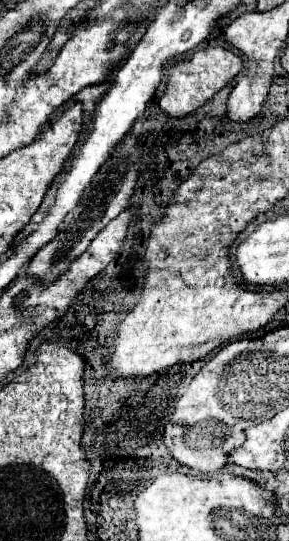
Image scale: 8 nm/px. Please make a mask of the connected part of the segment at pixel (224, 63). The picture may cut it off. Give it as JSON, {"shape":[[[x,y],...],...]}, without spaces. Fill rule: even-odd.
{"shape":[[[205,48],[201,52],[195,52],[191,60],[185,60],[169,70],[169,82],[163,98],[159,100],[161,110],[171,118],[183,118],[193,114],[199,106],[203,106],[207,100],[213,98],[223,86],[227,86],[243,68],[243,62],[239,54],[225,50],[225,48]]]}

